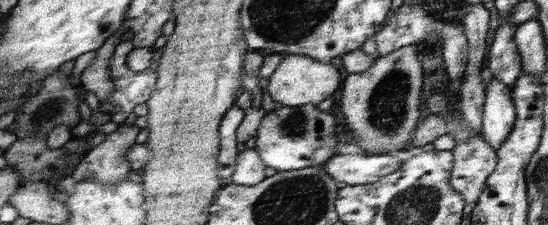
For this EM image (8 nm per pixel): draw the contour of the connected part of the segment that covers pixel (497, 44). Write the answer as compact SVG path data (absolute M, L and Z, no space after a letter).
M502 21L496 30L494 40L488 48L488 67L486 74L493 75L504 84L513 88L513 84L519 79L523 71L521 65L521 53L517 49L514 38L517 24L510 21Z

